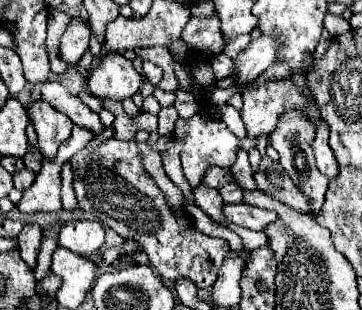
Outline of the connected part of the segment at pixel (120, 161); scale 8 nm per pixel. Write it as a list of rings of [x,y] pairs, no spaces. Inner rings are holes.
[[[107,139],[95,149],[81,149],[69,161],[75,173],[73,189],[77,193],[79,209],[91,213],[121,237],[135,239],[161,277],[169,281],[187,277],[201,289],[213,285],[219,277],[219,267],[227,259],[229,243],[225,239],[203,235],[189,215],[177,213],[167,203],[167,197],[153,177],[145,173],[135,143]]]

